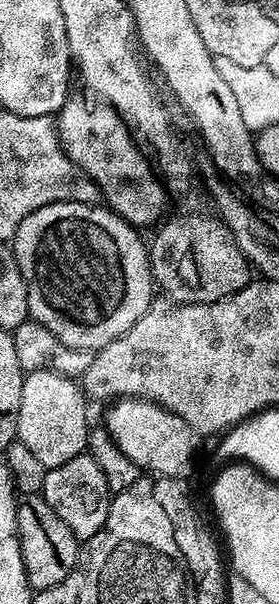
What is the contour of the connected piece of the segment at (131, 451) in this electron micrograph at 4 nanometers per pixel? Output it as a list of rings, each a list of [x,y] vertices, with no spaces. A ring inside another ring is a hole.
[[[128,398],[116,402],[107,413],[105,428],[111,437],[133,459],[140,471],[147,469],[156,478],[187,479],[195,465],[195,440],[197,434],[176,413],[163,409],[153,401]]]

